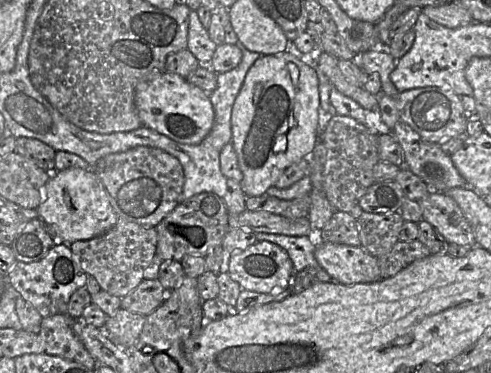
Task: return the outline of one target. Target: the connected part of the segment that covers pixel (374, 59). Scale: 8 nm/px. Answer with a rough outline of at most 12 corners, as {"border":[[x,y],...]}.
{"border":[[375,46],[352,59],[367,74],[377,73],[382,92],[399,91],[390,79],[398,59]]}

